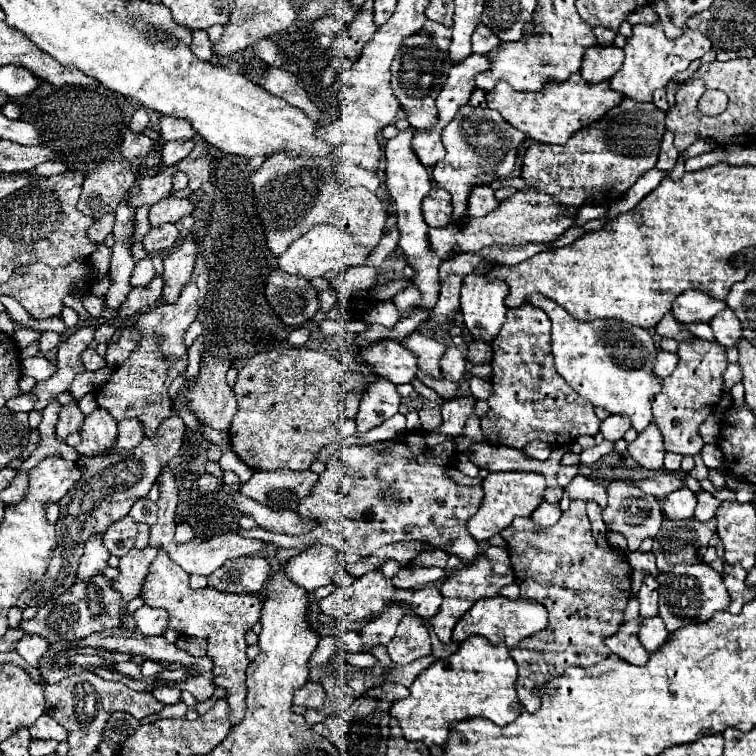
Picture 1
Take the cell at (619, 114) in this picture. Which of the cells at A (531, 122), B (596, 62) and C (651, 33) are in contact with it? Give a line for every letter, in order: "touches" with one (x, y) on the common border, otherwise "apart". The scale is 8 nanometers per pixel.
A: touches (581, 128)
B: apart
C: touches (637, 101)

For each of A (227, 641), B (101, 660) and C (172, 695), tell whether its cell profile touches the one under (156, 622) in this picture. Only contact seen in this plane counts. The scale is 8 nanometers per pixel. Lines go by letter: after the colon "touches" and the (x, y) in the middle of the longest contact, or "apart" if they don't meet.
A: touches (163, 609)
B: touches (148, 635)
C: apart

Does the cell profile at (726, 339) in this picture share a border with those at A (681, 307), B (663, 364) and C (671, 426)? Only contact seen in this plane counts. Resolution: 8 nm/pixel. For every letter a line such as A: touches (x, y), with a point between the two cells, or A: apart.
A: touches (717, 314)
B: apart
C: touches (720, 344)

